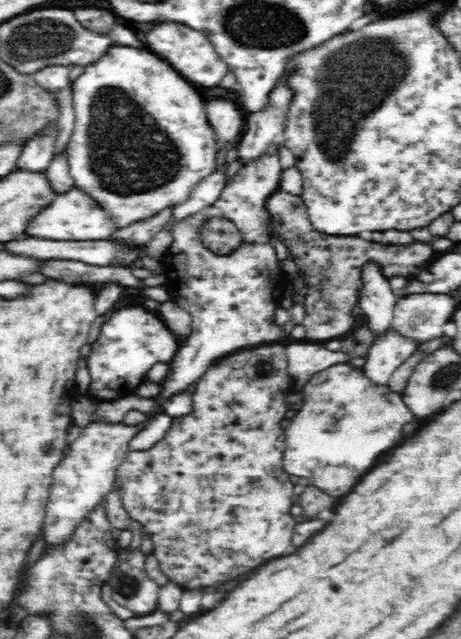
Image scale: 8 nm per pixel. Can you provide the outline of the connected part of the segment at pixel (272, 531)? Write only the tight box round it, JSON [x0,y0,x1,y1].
[116,343,296,590]

